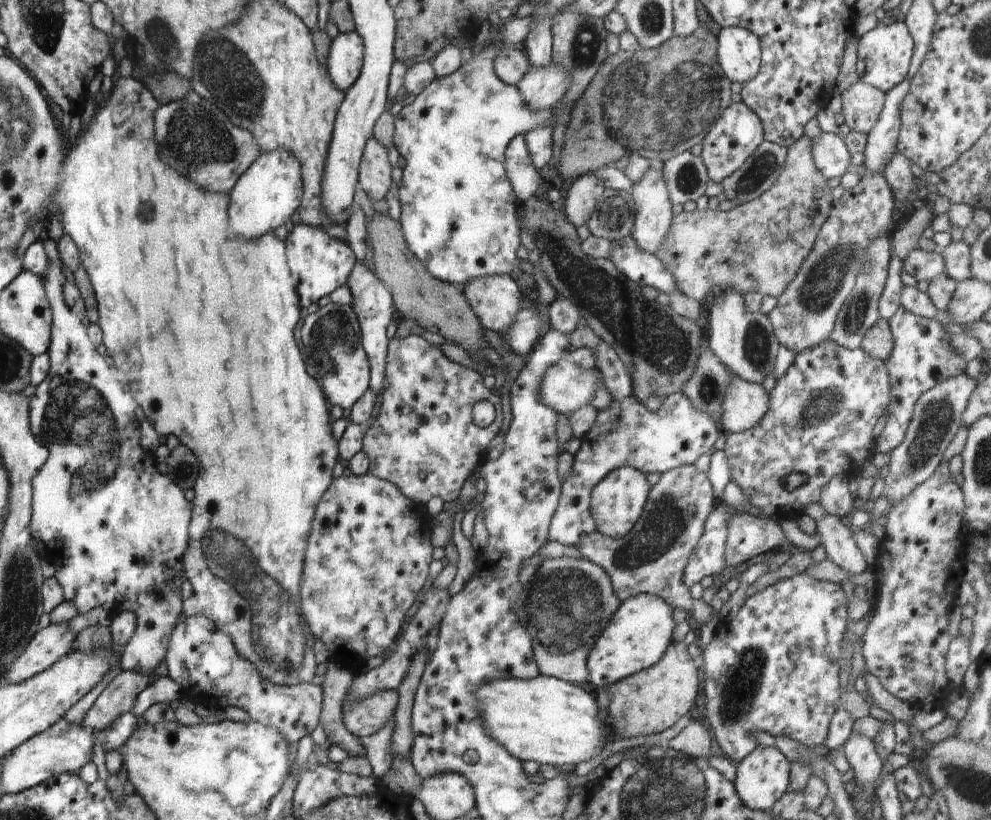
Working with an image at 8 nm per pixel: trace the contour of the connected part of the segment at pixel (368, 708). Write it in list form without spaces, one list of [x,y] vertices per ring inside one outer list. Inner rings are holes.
[[[392,689],[376,691],[360,708],[356,702],[351,704],[350,699],[345,699],[342,723],[354,736],[373,735],[394,714],[398,696],[399,693]]]

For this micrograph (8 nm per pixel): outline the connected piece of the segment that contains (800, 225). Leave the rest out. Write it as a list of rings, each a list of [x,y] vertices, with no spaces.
[[[802,136],[787,148],[781,175],[765,193],[728,211],[708,208],[705,211],[680,212],[673,216],[666,238],[655,255],[674,277],[679,291],[701,304],[714,286],[720,286],[724,291],[736,289],[742,294],[759,292],[763,296],[768,294],[778,298],[814,248],[818,231],[832,210],[832,190],[827,188],[826,182],[824,175],[815,167],[811,139]]]

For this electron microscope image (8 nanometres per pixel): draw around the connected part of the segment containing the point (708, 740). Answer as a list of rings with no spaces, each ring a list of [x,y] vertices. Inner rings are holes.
[[[690,721],[690,723],[677,734],[670,742],[669,747],[684,755],[692,758],[708,758],[710,756],[710,746],[712,746],[712,738],[708,732],[709,728],[706,724],[698,721]]]

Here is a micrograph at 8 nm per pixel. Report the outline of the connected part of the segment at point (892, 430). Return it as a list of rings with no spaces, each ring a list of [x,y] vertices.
[[[904,307],[890,317],[889,327],[893,334],[893,349],[885,361],[889,374],[890,404],[887,408],[886,424],[882,433],[875,438],[875,453],[891,453],[904,440],[907,426],[912,420],[915,402],[923,392],[930,390],[940,381],[958,376],[968,364],[951,349],[950,337],[943,324],[935,319],[927,319],[912,314]]]

